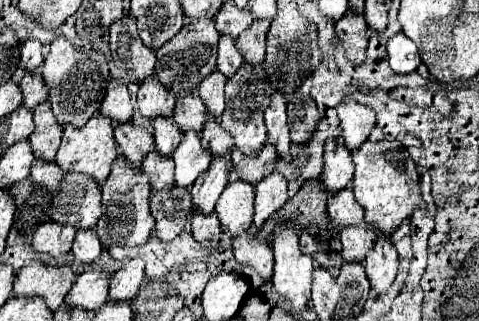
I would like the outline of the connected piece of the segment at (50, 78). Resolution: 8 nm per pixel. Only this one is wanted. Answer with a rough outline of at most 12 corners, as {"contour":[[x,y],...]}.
{"contour":[[58,35],[42,69],[60,125],[104,99],[108,59]]}

